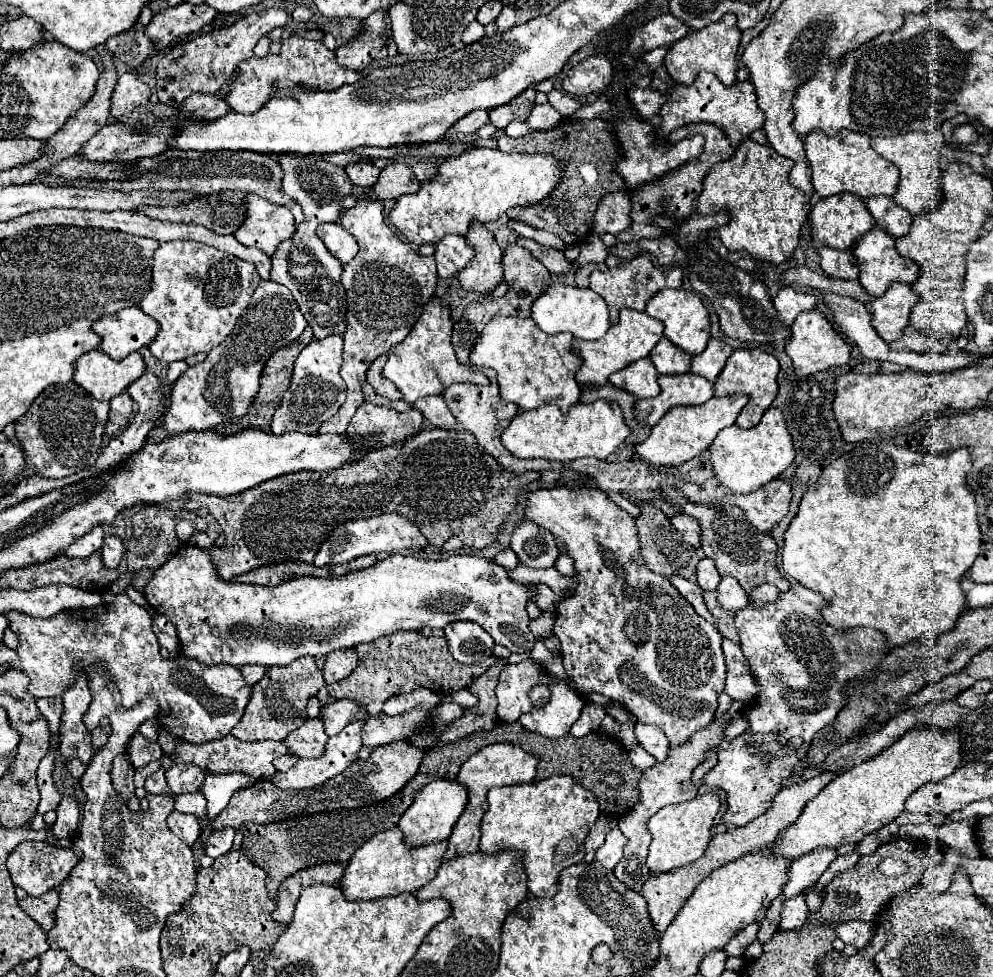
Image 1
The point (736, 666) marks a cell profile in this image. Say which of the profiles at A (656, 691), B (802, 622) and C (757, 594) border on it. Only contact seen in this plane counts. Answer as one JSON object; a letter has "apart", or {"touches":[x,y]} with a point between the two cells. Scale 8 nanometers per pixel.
{"A":{"touches":[725,662]},"B":{"touches":[751,671]},"C":"apart"}

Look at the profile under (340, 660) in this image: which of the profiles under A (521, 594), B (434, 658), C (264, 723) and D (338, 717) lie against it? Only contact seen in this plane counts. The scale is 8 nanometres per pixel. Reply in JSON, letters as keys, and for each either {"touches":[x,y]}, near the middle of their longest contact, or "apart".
{"A":{"touches":[340,650]},"B":{"touches":[350,673]},"C":{"touches":[323,676]},"D":"apart"}

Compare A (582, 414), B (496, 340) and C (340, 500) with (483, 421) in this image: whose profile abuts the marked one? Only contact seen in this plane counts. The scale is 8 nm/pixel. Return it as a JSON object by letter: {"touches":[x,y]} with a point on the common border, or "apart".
{"A":{"touches":[522,457]},"B":{"touches":[503,399]},"C":{"touches":[494,457]}}

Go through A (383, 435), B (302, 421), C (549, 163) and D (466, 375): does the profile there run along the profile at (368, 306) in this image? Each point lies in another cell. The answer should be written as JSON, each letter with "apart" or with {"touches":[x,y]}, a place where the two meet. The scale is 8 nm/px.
{"A":{"touches":[353,416]},"B":{"touches":[344,386]},"C":{"touches":[396,231]},"D":{"touches":[411,326]}}

